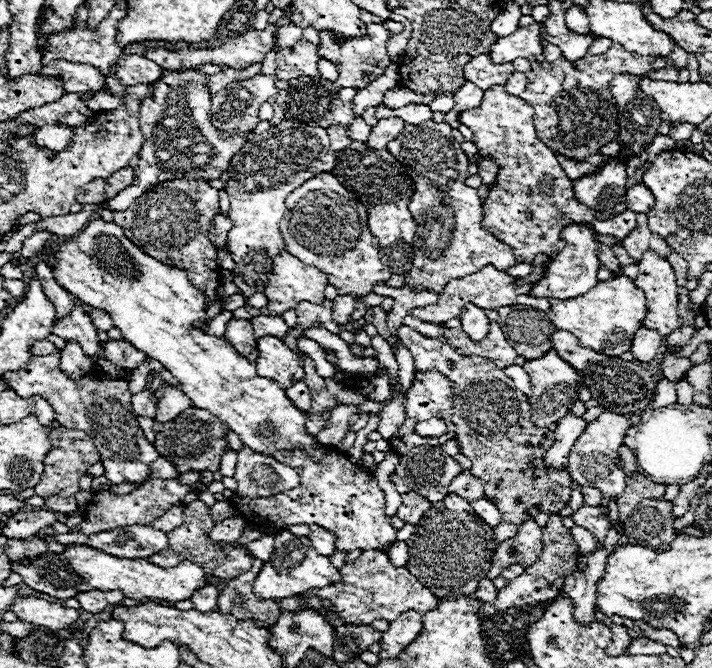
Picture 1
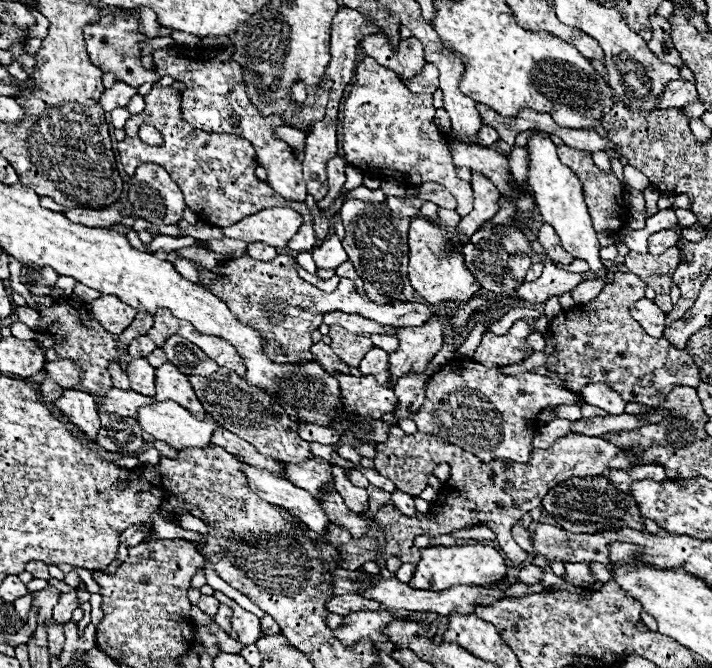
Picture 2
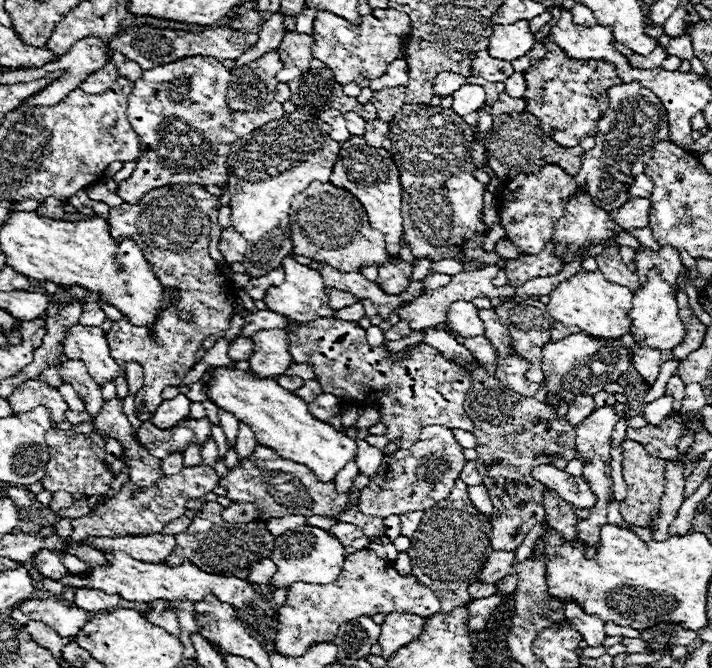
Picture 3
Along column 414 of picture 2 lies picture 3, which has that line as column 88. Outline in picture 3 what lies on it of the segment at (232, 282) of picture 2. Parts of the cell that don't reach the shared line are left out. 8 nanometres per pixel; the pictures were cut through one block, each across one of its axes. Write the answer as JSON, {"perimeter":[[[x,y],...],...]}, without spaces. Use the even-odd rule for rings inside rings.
{"perimeter":[[[96,302],[84,304],[80,324],[84,324],[84,326],[100,326],[104,320],[106,320],[106,316],[104,316],[104,310],[100,308],[100,304],[96,304]]]}

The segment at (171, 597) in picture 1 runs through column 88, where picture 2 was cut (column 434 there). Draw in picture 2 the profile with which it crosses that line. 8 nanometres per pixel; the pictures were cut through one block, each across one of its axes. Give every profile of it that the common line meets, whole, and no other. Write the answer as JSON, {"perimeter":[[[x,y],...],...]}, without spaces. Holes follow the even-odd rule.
{"perimeter":[[[470,544],[470,546],[432,546],[422,548],[422,558],[416,564],[414,576],[408,582],[410,588],[418,590],[446,590],[454,584],[496,584],[502,578],[506,578],[506,564],[500,552],[496,552],[492,546],[482,544]]]}

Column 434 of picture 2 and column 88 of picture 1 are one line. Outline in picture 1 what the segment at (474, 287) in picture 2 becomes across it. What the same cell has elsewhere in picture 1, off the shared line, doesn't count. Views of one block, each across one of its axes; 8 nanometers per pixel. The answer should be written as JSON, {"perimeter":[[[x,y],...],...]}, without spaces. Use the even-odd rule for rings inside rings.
{"perimeter":[[[98,218],[92,220],[84,230],[80,230],[80,236],[72,236],[70,240],[62,242],[56,248],[54,256],[54,276],[58,284],[70,294],[74,294],[78,300],[94,308],[106,310],[112,316],[116,328],[120,328],[126,342],[146,352],[150,358],[158,360],[168,372],[172,372],[172,376],[176,376],[180,382],[180,390],[192,400],[192,404],[196,408],[212,412],[216,418],[226,422],[240,436],[244,446],[252,448],[254,452],[268,452],[268,456],[274,456],[276,452],[294,446],[302,446],[306,450],[314,448],[316,438],[308,436],[304,430],[308,414],[300,412],[286,398],[278,382],[258,376],[256,362],[240,356],[230,342],[196,328],[196,322],[206,320],[206,300],[204,294],[196,290],[194,284],[188,280],[188,272],[164,264],[142,252],[124,236],[124,230],[120,226]]]}

